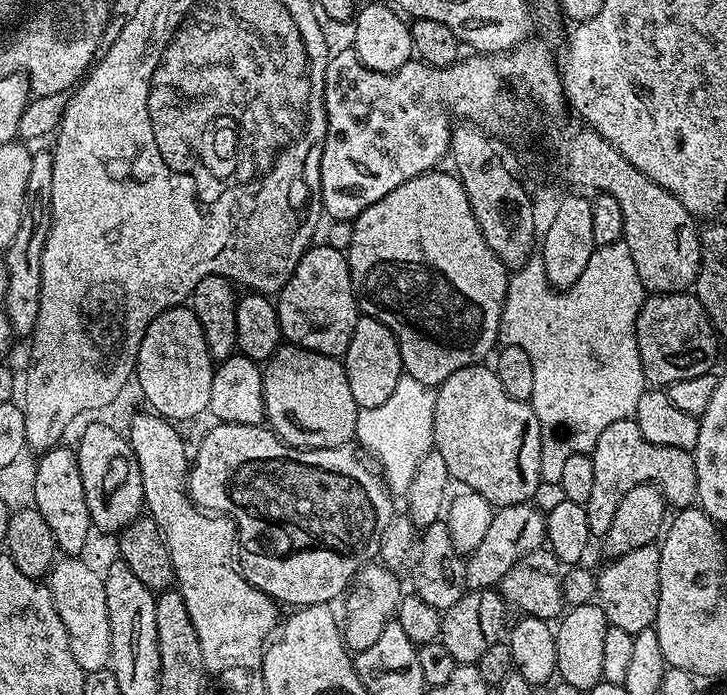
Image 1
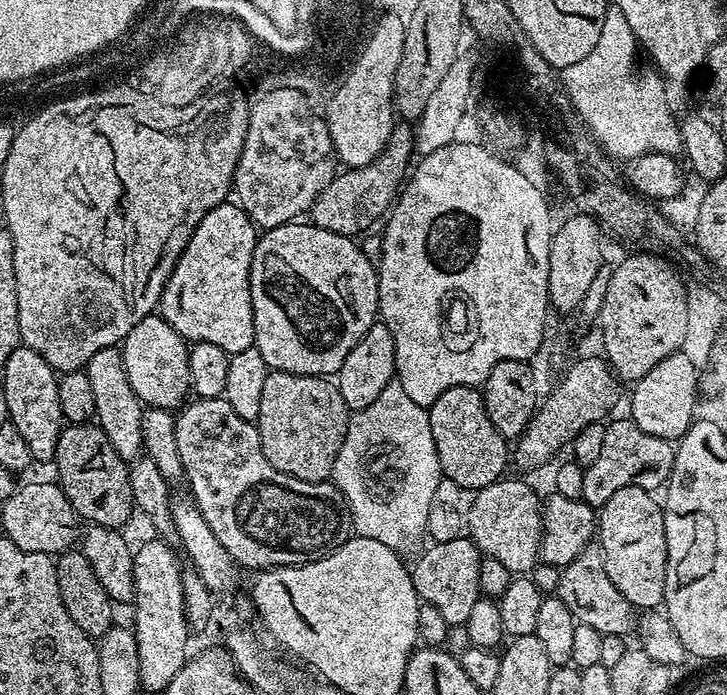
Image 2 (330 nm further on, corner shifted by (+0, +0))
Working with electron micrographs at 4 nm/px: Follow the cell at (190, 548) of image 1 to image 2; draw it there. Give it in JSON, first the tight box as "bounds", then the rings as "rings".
{"bounds":[86,347,146,462],"rings":[[[119,347],[98,350],[94,358],[86,366],[90,386],[94,386],[94,410],[98,427],[110,438],[110,446],[126,462],[141,459],[146,448],[144,439],[144,410],[138,394],[134,394],[134,386],[130,386],[130,378],[126,378],[124,358]]]}

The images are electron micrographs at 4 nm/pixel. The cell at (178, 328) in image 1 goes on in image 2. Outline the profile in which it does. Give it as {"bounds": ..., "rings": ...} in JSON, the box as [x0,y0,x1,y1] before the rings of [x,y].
{"bounds":[122,314,192,410],"rings":[[[159,314],[142,318],[142,322],[138,322],[134,326],[134,330],[130,330],[130,334],[126,334],[126,338],[122,342],[124,369],[126,378],[130,378],[130,386],[134,386],[134,394],[138,394],[141,404],[150,408],[176,410],[189,399],[192,387],[189,347],[189,341],[184,340],[182,334],[178,334],[178,330],[174,330],[174,326],[170,326],[170,322],[166,322],[164,317]]]}

